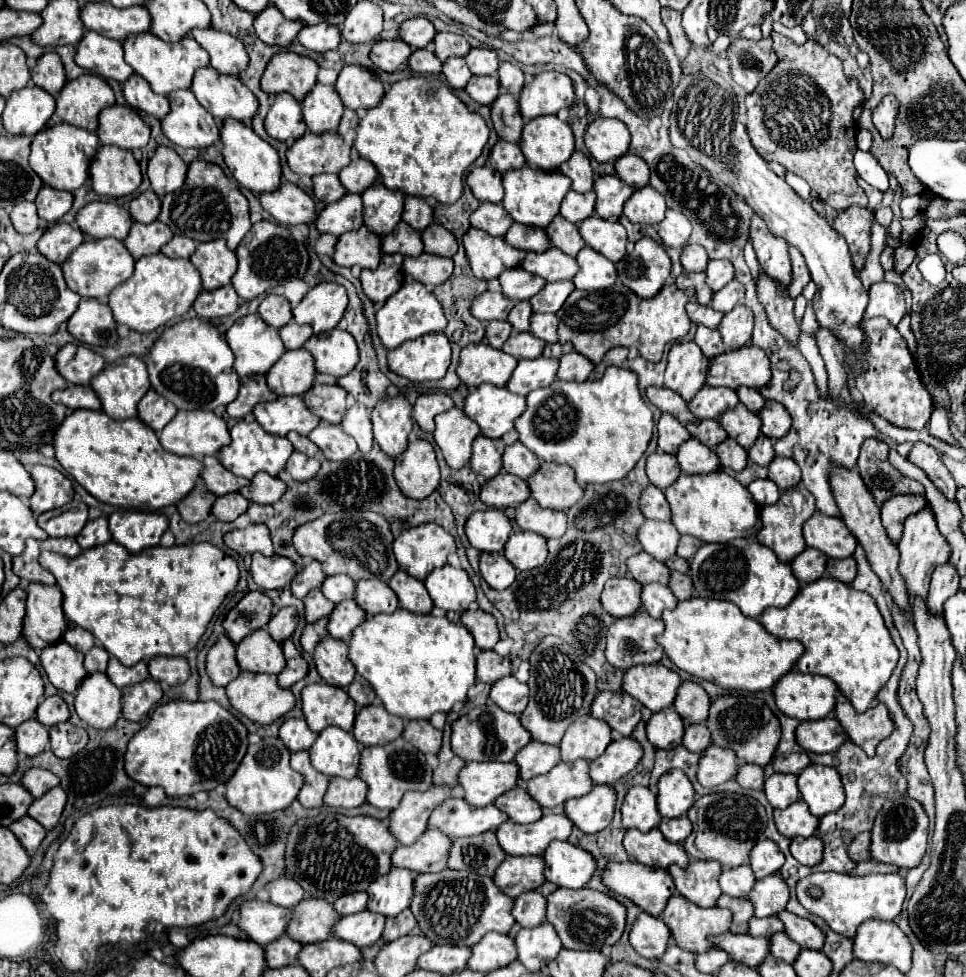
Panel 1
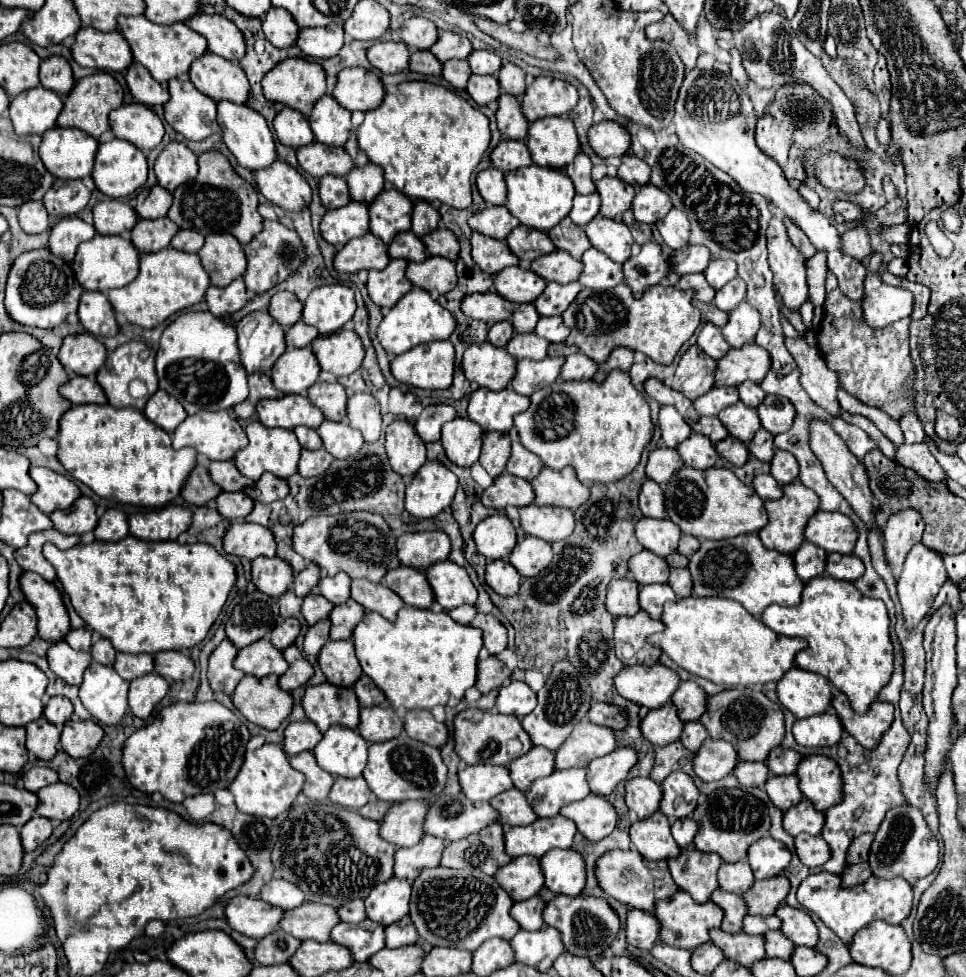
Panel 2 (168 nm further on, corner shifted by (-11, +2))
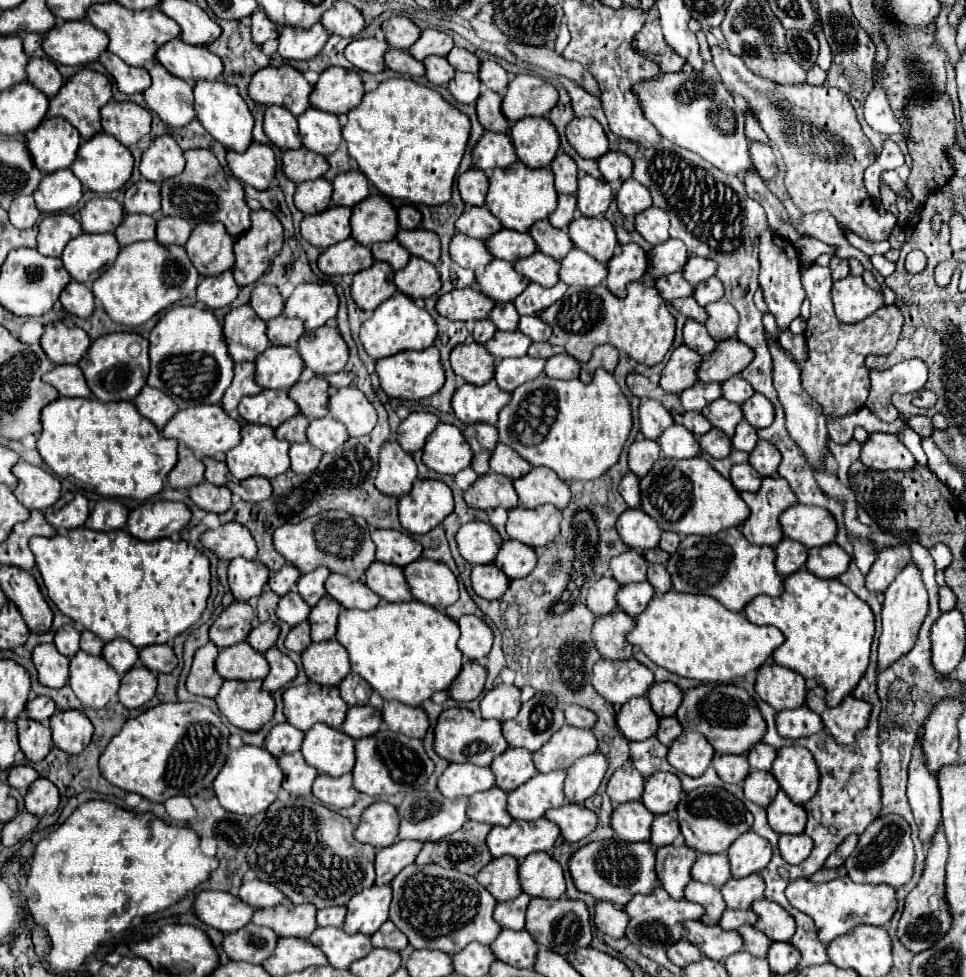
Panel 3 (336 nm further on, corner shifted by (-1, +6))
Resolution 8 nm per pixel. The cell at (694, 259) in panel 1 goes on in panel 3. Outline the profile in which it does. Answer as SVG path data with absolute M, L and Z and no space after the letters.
M668 240L664 244L654 246L648 252L648 272L654 278L660 276L668 276L672 272L682 272L682 266L686 266L688 260L688 252L686 252L686 244L682 240Z

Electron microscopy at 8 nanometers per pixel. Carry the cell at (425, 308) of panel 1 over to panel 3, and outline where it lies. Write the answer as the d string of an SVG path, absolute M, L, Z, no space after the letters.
M396 292L394 298L388 298L386 302L382 302L382 306L378 306L378 310L374 310L372 316L360 328L360 340L366 348L366 352L374 360L392 356L392 354L402 352L402 350L428 348L434 344L436 334L438 334L438 324L428 314L428 310L416 306L416 302L412 298L408 298L400 292Z

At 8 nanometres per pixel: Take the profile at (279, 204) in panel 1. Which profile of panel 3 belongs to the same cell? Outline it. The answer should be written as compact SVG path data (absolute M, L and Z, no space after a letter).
M252 142L244 154L230 150L226 158L232 174L256 190L268 190L276 180L276 156L266 144Z

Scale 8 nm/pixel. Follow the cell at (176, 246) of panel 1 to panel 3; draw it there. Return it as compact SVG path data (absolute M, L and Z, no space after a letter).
M164 216L164 218L158 220L156 240L164 246L172 246L172 244L184 246L186 240L190 238L190 232L192 232L192 226L184 218Z

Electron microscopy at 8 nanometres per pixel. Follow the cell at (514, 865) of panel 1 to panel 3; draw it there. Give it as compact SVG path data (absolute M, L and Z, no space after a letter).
M510 856L494 858L478 872L476 878L498 902L512 900L522 892L518 882L518 860Z

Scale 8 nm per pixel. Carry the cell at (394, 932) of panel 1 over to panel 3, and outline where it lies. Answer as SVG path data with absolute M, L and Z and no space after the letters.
M390 920L382 924L382 930L378 930L378 934L372 934L374 948L392 948L392 950L402 952L406 944L408 944L408 938Z

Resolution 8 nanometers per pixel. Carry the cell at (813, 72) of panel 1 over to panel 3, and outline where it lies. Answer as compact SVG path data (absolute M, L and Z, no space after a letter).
M750 142L750 158L752 158L752 162L754 162L756 172L758 172L764 180L770 180L770 178L778 172L776 156L774 156L774 152L772 152L772 148L770 148L768 144Z

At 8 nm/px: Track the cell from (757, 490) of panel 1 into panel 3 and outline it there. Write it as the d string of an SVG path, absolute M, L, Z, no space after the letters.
M736 464L730 470L730 480L738 492L756 492L762 484L760 474L750 464Z

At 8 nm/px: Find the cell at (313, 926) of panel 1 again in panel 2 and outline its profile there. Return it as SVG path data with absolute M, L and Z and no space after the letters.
M304 902L302 906L284 912L280 920L280 928L298 940L328 942L330 930L338 922L340 920L336 918L336 908L326 904Z

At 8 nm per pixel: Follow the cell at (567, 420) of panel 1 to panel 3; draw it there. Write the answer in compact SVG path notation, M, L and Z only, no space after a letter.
M596 370L594 380L584 384L580 380L552 380L548 376L538 376L532 382L518 386L512 392L512 402L502 408L498 420L500 442L514 448L532 466L552 468L562 480L594 480L612 468L632 430L632 408L616 378L606 370Z

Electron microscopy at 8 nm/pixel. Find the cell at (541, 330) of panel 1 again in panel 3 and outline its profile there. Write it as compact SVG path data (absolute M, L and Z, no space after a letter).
M522 316L518 330L534 342L544 342L550 338L550 326L546 326L546 322L542 322L540 316Z

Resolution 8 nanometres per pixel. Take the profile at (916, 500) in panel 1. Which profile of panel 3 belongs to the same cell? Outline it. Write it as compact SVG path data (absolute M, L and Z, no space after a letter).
M906 544L898 546L884 546L876 562L872 564L868 576L866 576L866 588L872 592L884 592L890 582L896 578L896 574L910 562L910 548Z

